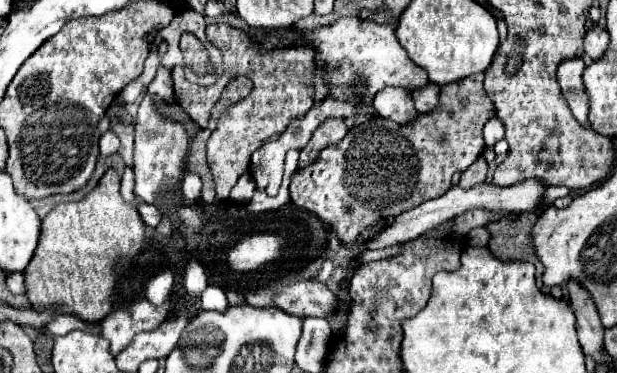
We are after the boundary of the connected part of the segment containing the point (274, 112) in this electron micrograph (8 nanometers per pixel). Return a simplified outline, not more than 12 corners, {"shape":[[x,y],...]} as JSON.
{"shape":[[221,22],[207,40],[251,78],[239,102],[235,152],[207,146],[217,198],[227,200],[251,154],[313,106],[315,50],[259,52]]}

